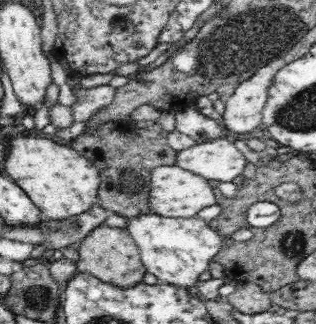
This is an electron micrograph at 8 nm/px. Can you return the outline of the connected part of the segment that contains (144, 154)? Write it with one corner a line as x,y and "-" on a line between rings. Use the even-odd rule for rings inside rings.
162,112
160,117
153,122
147,122
147,125
142,126
141,129
124,124
124,121
106,121
98,123
93,129
87,128
83,133
70,140
70,146
97,167
100,180
97,198
108,213
116,212
125,218
151,213
149,212
151,170
157,166
174,164
176,151
167,144
167,134
170,134
170,131
175,128
175,114

